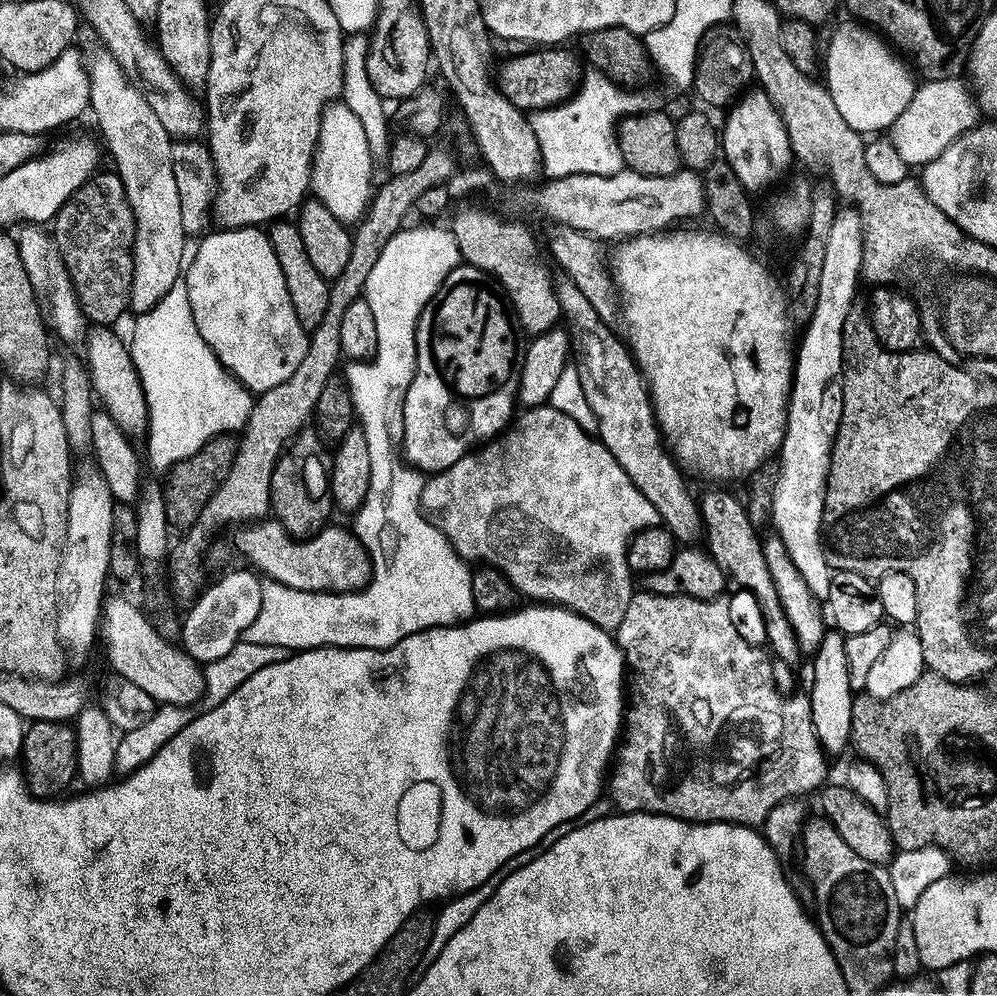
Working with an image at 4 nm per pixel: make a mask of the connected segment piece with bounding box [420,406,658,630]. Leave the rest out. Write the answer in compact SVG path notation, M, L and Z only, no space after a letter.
M549 406L530 408L521 411L521 413L521 416L519 413L511 427L503 434L497 435L495 438L489 439L483 446L469 451L443 472L429 475L424 482L420 511L452 543L454 550L463 560L469 562L480 560L476 562L483 562L485 565L497 568L511 582L512 587L521 597L529 596L527 599L532 602L543 602L561 608L569 608L572 612L577 612L579 616L585 616L599 628L615 630L620 627L622 618L626 618L626 606L630 606L634 595L634 587L632 588L634 573L628 567L628 541L643 528L651 528L657 523L658 517L654 506L636 489L634 482L612 457L610 450L606 450L606 446L601 444L593 433L584 430L578 422Z

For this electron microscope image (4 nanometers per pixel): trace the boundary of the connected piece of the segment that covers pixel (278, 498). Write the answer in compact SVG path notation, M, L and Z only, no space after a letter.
M305 427L292 437L290 443L276 459L274 474L270 478L271 515L285 530L297 538L307 538L329 523L328 515L334 512L330 495L330 468L320 461L325 445L317 429Z

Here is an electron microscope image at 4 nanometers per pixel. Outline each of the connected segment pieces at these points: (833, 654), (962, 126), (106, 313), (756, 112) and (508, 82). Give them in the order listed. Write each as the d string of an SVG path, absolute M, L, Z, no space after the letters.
M835 630L825 631L822 642L811 653L812 660L812 721L820 747L829 757L849 747L851 734L851 708L854 690L850 686L850 672L846 666L845 635Z
M953 78L946 86L938 80L924 80L890 127L890 139L908 165L923 166L942 154L962 133L976 127L981 116L973 93L963 79Z
M100 170L89 176L87 182L56 212L50 224L50 232L54 237L61 262L68 271L72 289L76 292L77 302L86 321L93 325L115 325L115 320L124 311L129 311L132 302L132 247L136 241L136 219L126 198L122 178L112 170Z
M755 91L741 95L727 109L724 136L722 132L723 159L727 160L734 174L738 174L738 182L742 182L742 186L752 194L756 194L759 188L768 188L775 180L782 179L784 171L794 164L792 143L780 116L780 109L764 91Z
M540 46L528 50L525 56L512 56L498 68L498 87L502 95L525 114L540 112L543 108L555 108L572 97L580 87L582 60L568 46Z

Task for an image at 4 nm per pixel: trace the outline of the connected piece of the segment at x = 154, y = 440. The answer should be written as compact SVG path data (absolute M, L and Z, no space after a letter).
M182 276L150 311L134 319L128 347L147 403L146 443L151 464L164 472L213 437L243 429L254 400L234 376L224 371L199 333Z

